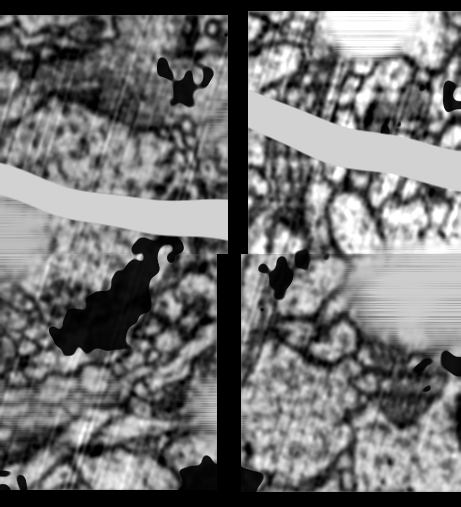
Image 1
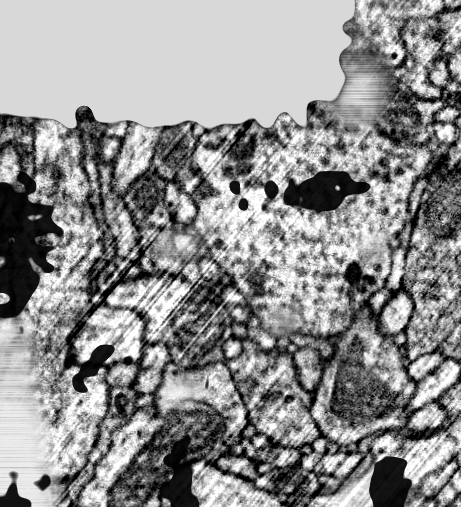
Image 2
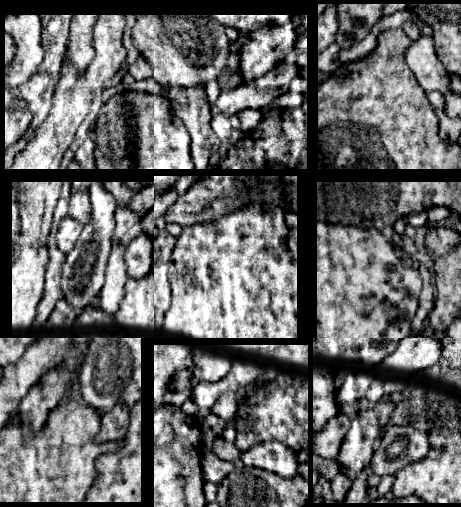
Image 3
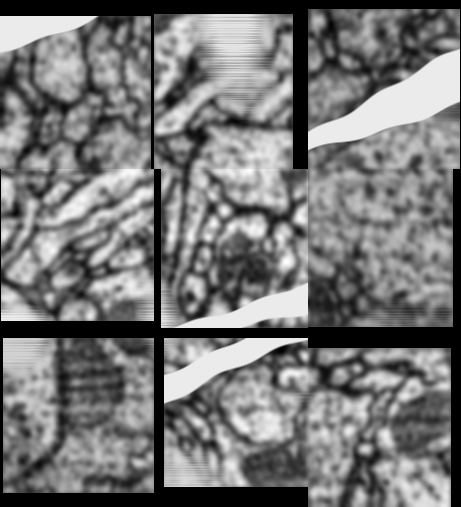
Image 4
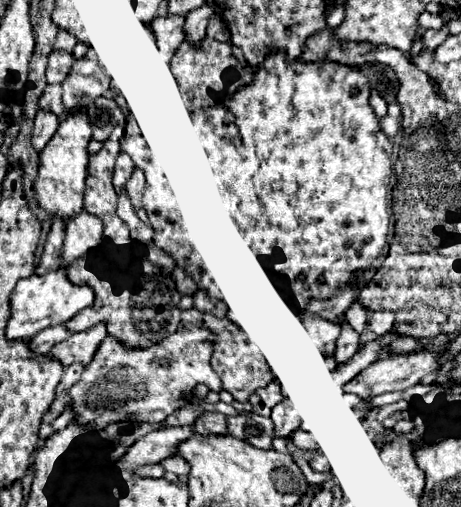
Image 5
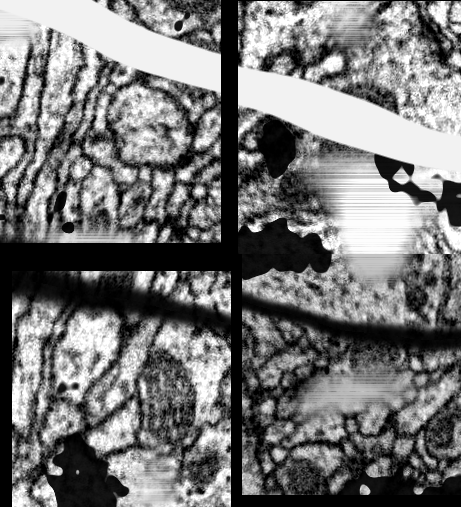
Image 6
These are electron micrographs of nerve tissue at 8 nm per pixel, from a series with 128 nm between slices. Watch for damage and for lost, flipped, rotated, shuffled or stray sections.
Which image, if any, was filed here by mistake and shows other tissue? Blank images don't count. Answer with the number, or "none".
none

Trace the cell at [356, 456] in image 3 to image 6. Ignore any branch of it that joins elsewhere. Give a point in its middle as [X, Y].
[431, 400]

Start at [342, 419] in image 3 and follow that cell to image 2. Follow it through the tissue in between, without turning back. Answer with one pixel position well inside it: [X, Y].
[307, 360]

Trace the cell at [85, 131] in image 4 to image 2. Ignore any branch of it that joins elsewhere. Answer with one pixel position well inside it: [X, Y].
[120, 222]

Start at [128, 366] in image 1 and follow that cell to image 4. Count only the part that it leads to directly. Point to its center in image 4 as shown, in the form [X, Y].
[59, 190]

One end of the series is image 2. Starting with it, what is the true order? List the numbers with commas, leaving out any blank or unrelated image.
2, 5, 4, 1, 6, 3

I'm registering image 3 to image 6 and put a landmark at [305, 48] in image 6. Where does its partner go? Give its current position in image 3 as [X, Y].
[280, 85]

